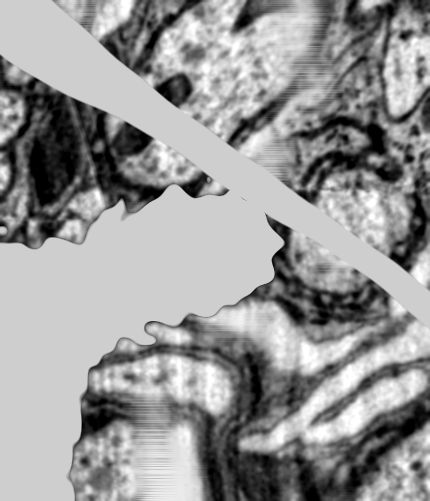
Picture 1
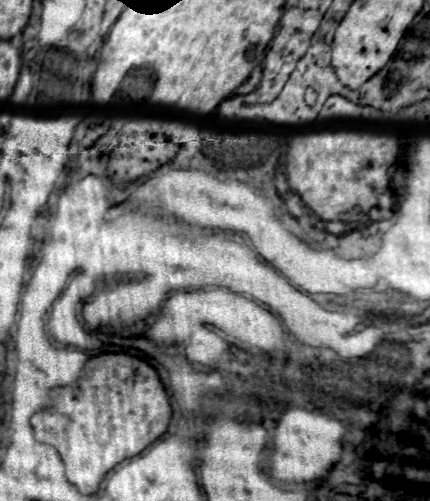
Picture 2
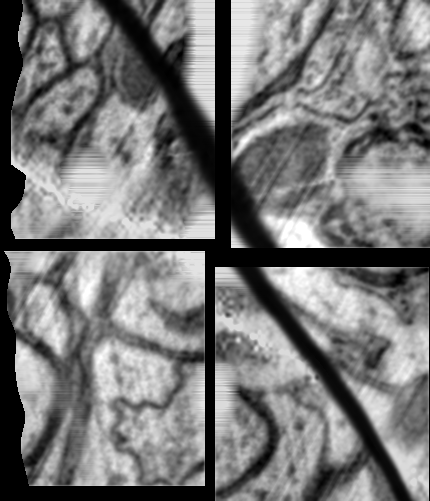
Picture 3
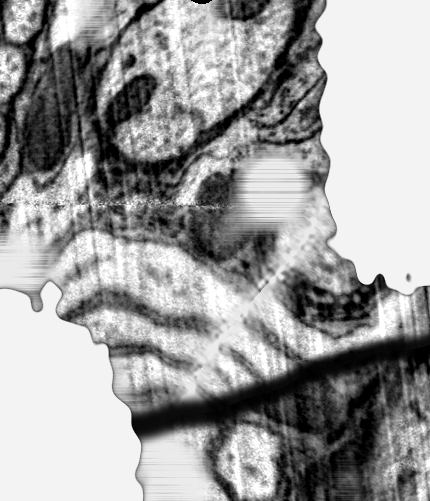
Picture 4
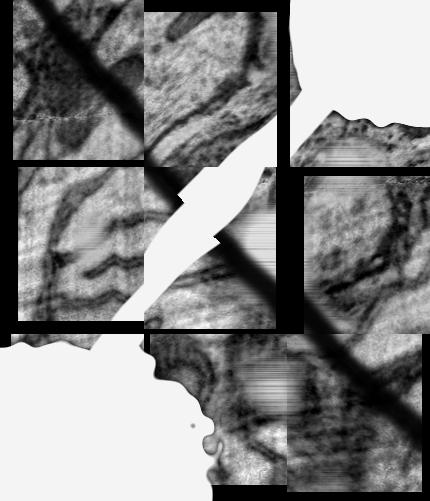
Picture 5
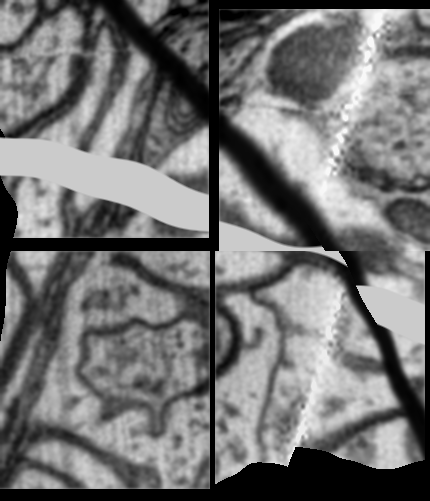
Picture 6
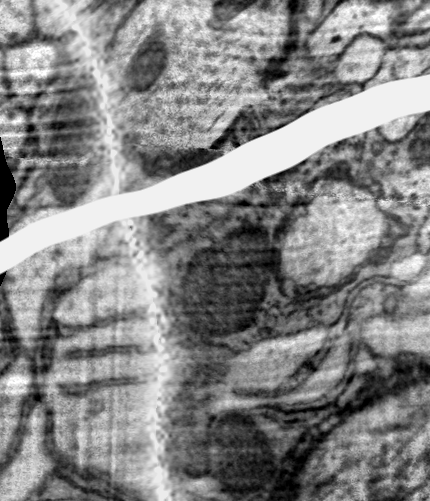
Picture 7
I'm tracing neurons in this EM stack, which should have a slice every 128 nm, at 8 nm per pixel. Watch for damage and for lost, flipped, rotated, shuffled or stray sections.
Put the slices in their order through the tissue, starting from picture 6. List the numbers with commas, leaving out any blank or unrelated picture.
6, 3, 2, 4, 1, 5, 7

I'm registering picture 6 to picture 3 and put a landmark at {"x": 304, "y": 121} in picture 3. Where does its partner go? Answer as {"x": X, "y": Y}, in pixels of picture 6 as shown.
{"x": 323, "y": 37}

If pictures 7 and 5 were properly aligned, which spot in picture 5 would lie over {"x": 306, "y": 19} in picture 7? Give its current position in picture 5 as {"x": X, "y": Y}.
{"x": 254, "y": 33}

